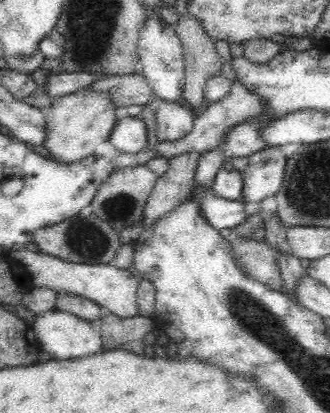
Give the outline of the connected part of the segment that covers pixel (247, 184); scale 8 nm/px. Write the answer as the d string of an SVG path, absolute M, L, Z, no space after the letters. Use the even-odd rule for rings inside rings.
M268 146L248 157L247 167L241 171L243 190L241 198L262 202L280 190L290 149Z

